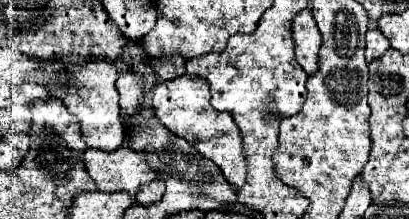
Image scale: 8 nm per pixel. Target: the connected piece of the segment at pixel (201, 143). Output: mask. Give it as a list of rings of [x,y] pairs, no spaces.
[[[190,75],[176,77],[172,81],[158,83],[154,87],[154,97],[152,97],[152,107],[156,117],[162,121],[162,125],[172,133],[182,139],[186,139],[194,149],[214,161],[214,165],[222,171],[224,179],[238,191],[246,183],[246,155],[242,147],[242,137],[240,129],[236,127],[234,119],[230,113],[220,113],[210,105],[210,87],[204,79],[192,79]]]

